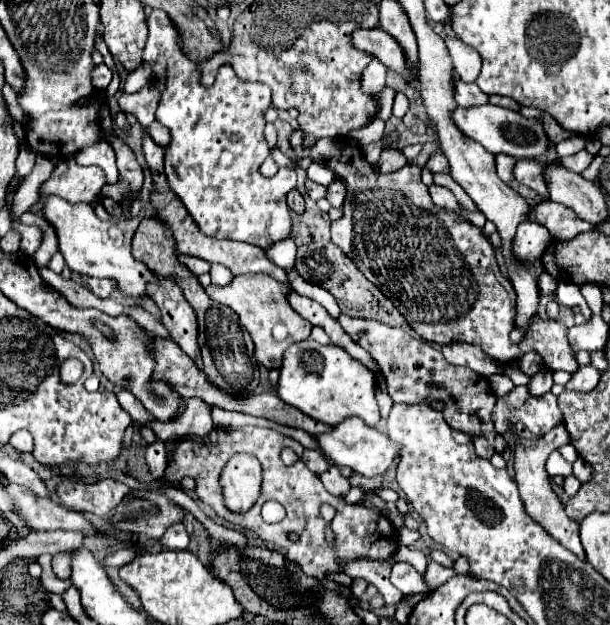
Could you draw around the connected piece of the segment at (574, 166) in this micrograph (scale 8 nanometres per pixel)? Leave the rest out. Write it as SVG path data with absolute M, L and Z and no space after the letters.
M580 151L580 153L572 155L572 157L564 157L564 159L560 159L560 163L562 163L568 171L582 173L582 171L592 163L592 159L594 159L594 157L592 157L588 151Z

